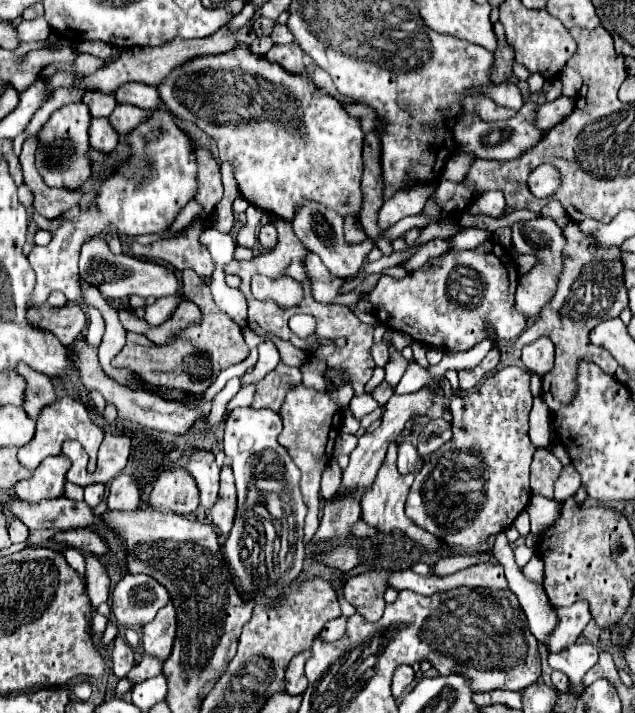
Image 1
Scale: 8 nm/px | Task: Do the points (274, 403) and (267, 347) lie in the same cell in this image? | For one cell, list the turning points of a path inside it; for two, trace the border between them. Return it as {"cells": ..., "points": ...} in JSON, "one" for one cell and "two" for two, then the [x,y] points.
{"cells":"two","points":[[256,385],[281,362]]}

